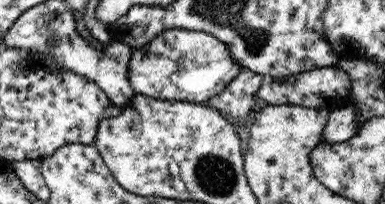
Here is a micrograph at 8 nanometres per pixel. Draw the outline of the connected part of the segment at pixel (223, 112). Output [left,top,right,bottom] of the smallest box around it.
[201,69,265,129]

